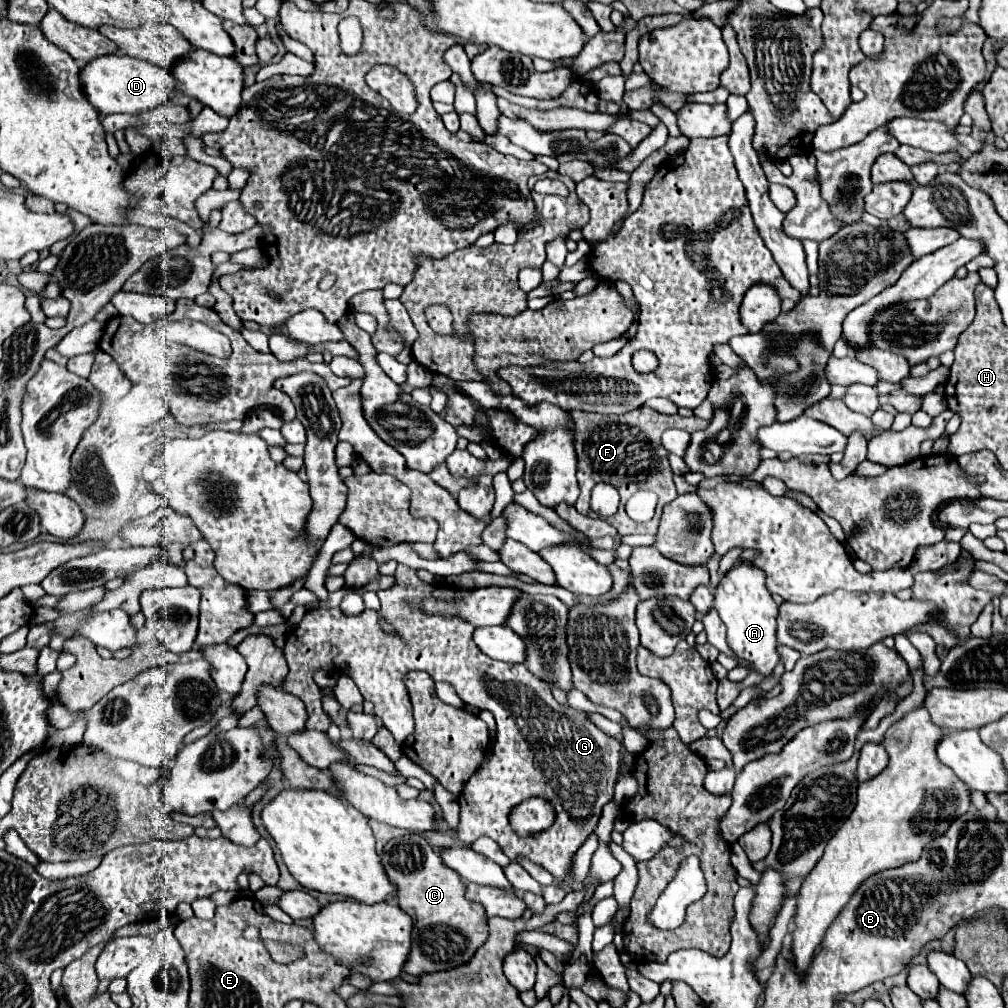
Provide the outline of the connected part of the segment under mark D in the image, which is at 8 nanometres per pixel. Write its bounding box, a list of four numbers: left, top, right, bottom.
[79,54,177,114]

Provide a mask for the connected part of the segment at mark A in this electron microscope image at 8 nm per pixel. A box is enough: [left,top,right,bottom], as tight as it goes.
[713,562,779,676]

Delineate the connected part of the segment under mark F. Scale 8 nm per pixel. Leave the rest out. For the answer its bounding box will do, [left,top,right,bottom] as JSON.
[569,406,709,534]

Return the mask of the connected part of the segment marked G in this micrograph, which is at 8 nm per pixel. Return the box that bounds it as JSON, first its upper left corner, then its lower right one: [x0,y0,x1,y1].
[283,564,621,890]

